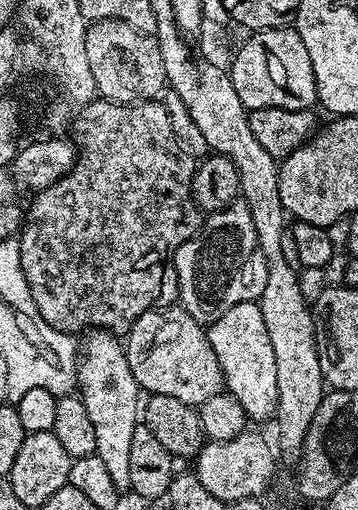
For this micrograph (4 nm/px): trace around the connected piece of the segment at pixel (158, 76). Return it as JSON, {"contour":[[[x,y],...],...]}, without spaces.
{"contour":[[[118,19],[94,21],[88,25],[86,59],[90,62],[90,75],[94,75],[97,94],[106,101],[113,101],[119,105],[137,105],[140,101],[155,101],[165,92],[168,85],[166,63],[162,63],[162,51],[155,36],[138,31],[130,27],[130,23],[122,23]]]}

